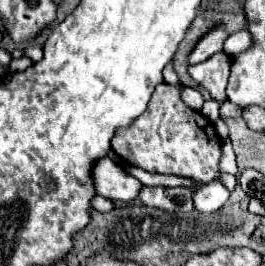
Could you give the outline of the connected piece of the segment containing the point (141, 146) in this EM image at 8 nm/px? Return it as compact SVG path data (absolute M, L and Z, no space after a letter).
M161 82L153 92L147 110L127 130L119 130L113 136L111 148L131 166L157 174L187 176L205 184L219 174L219 142L213 124L181 100L181 88Z

